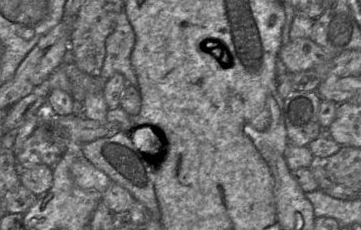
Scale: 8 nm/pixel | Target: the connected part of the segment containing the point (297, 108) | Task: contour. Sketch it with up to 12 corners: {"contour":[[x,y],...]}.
{"contour":[[317,91],[284,100],[289,142],[308,146],[322,127]]}

